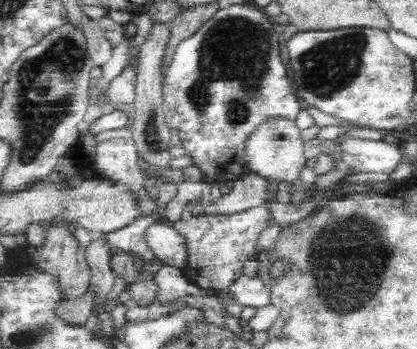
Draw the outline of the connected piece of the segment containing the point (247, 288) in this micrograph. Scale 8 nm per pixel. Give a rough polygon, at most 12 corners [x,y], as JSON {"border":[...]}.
{"border":[[242,275],[222,290],[244,307],[270,302],[262,275]]}

